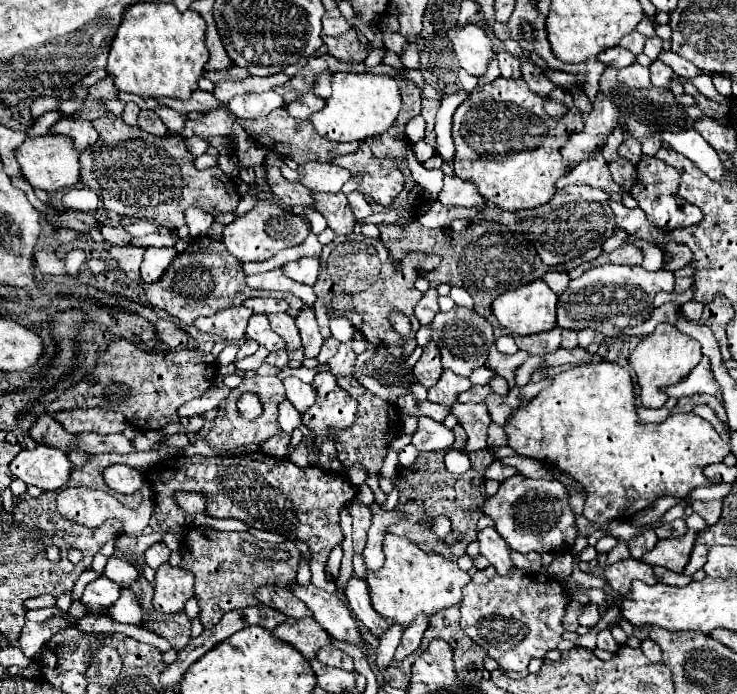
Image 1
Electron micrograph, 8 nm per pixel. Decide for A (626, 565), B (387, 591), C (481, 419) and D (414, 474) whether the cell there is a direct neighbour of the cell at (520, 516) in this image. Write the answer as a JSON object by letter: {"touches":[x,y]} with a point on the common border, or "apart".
{"A":"apart","B":"apart","C":"apart","D":{"touches":[479,504]}}

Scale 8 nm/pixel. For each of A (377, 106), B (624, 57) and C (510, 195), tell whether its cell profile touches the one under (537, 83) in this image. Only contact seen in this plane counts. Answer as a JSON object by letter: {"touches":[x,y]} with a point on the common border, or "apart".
{"A":"apart","B":"apart","C":{"touches":[528,86]}}

